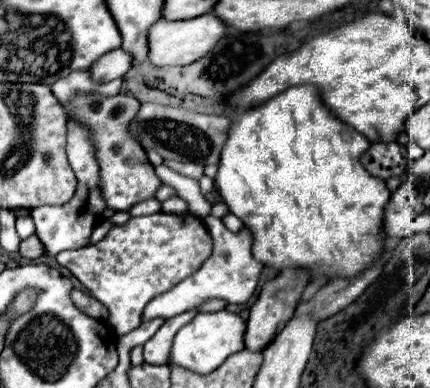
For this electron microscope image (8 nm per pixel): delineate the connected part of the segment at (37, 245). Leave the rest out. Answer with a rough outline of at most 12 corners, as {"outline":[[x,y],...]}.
{"outline":[[36,235],[20,243],[24,259],[38,259],[44,255]]}

